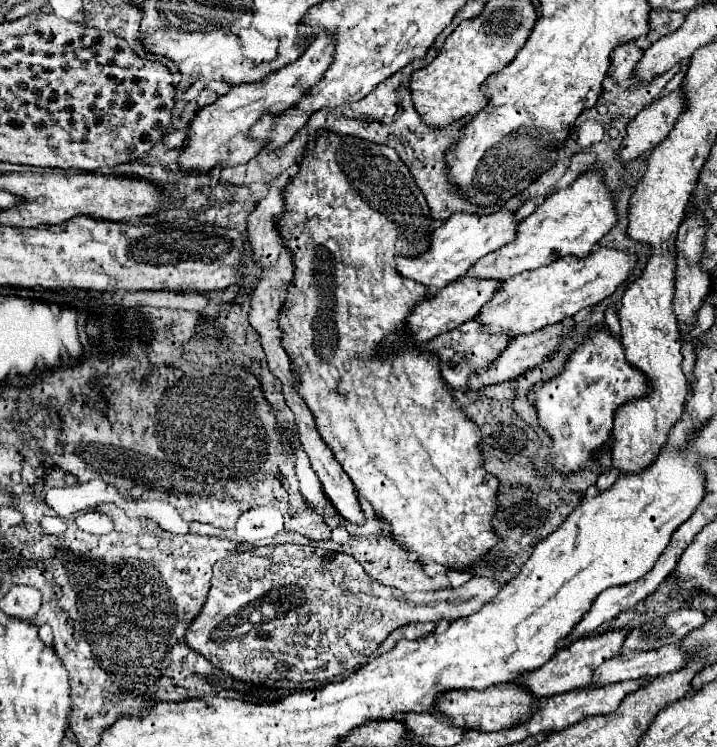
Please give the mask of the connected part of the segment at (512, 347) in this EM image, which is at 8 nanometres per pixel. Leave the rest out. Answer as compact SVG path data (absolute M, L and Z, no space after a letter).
M566 320L562 324L552 324L552 326L546 326L544 330L538 330L538 332L532 332L532 334L524 334L524 336L518 336L514 340L508 342L506 350L492 362L488 364L484 370L476 372L470 376L468 380L468 388L470 390L480 390L480 388L486 388L486 386L492 386L492 384L498 384L498 382L508 382L520 374L524 374L526 370L542 364L554 350L556 346L560 344L560 336L570 336L572 334L572 328L574 328L574 320Z

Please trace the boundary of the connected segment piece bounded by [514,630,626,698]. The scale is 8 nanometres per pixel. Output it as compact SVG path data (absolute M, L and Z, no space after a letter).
M614 630L614 632L594 636L594 638L586 636L586 638L574 640L566 648L560 648L544 666L540 666L532 672L520 674L514 682L524 686L532 696L538 696L538 698L550 698L550 696L564 694L564 692L576 690L576 688L586 688L592 678L592 670L596 670L596 666L600 666L600 662L620 654L620 642L624 640L624 634L626 632Z

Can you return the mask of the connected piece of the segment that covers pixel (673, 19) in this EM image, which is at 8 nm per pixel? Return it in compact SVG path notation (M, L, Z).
M650 12L650 32L646 36L640 36L634 40L634 44L640 50L648 50L656 40L660 40L664 34L672 34L678 26L682 26L684 14L680 12Z

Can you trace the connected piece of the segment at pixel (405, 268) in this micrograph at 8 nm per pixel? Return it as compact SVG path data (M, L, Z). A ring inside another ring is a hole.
M506 208L488 216L462 214L462 212L452 214L440 228L432 232L430 246L426 252L422 252L416 258L402 258L402 256L396 258L396 272L432 290L440 290L448 286L452 280L464 276L466 270L472 268L474 262L478 262L482 256L512 242L512 238L516 236L516 226L518 222L514 218L514 212L508 212Z

